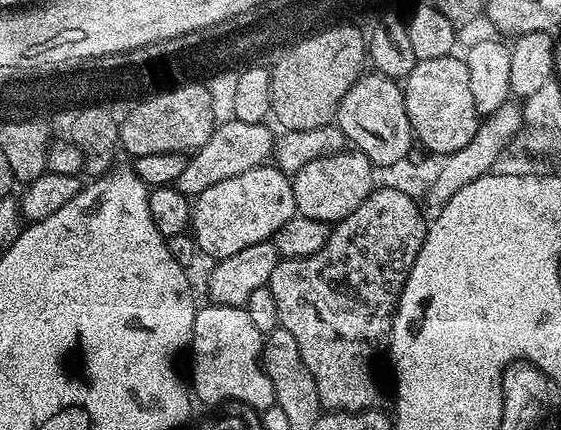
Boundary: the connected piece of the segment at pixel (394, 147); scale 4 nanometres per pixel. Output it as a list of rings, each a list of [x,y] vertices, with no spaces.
[[[376,72],[362,73],[347,96],[343,96],[335,125],[344,132],[346,143],[367,155],[374,167],[408,159],[411,154],[409,149],[415,146],[411,120],[405,107],[404,89],[394,79]]]

